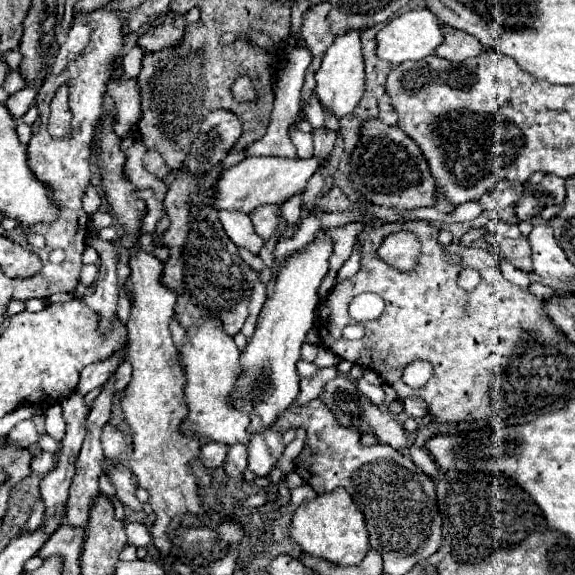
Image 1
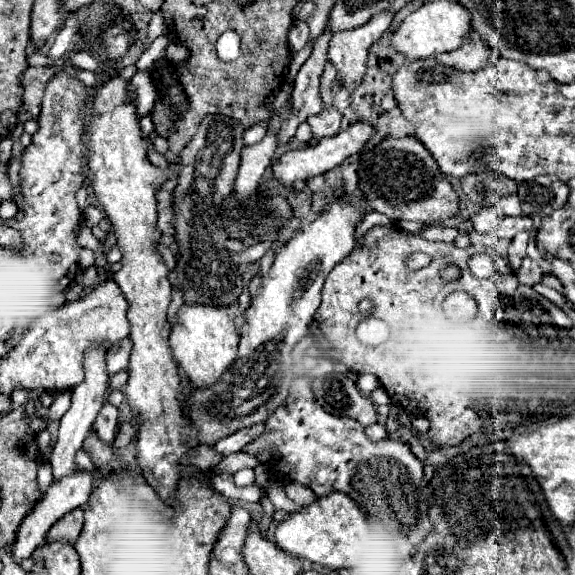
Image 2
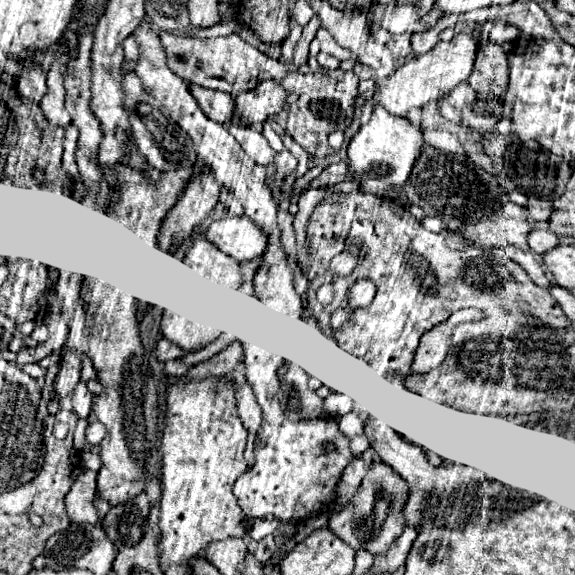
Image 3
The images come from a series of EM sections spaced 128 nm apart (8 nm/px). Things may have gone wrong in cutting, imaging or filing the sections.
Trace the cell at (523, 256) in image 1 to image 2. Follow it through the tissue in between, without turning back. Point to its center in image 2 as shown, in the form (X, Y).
(530, 274)

